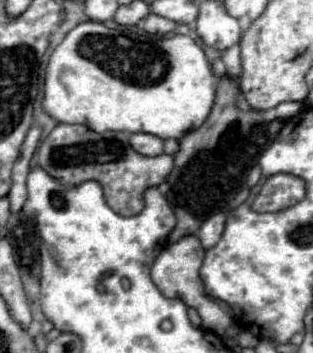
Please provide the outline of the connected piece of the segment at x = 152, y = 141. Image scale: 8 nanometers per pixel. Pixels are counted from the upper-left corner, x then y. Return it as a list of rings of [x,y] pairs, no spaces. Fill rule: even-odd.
[[[138,132],[130,136],[130,146],[142,156],[158,156],[163,153],[164,140],[154,134]]]

